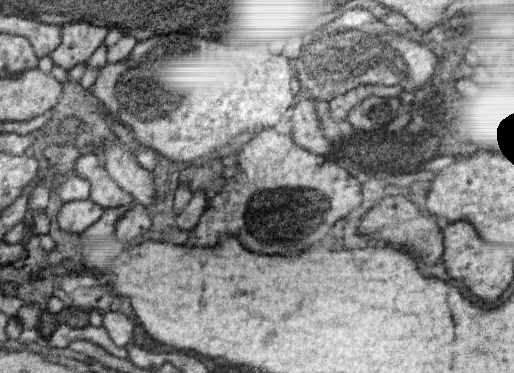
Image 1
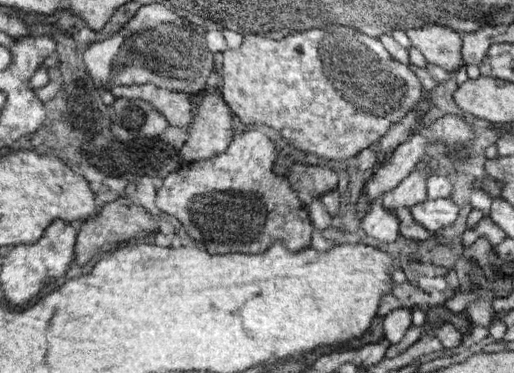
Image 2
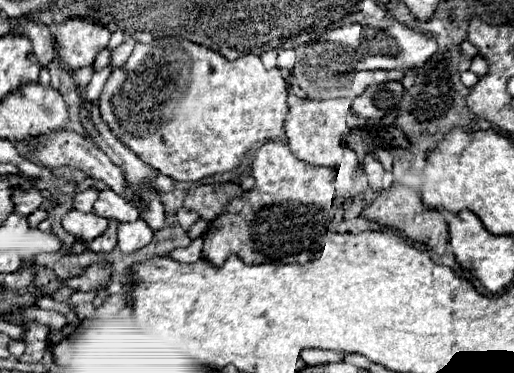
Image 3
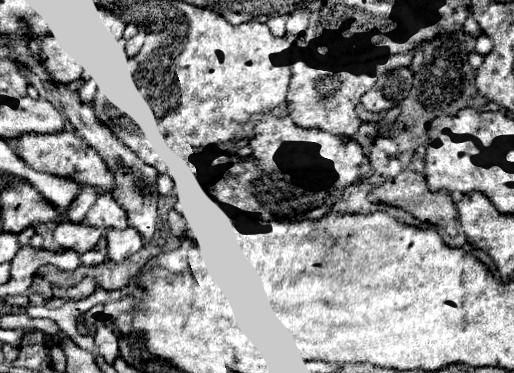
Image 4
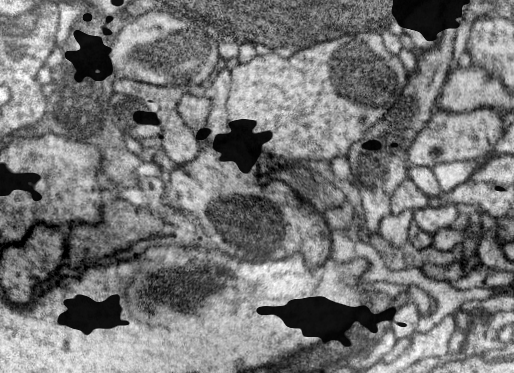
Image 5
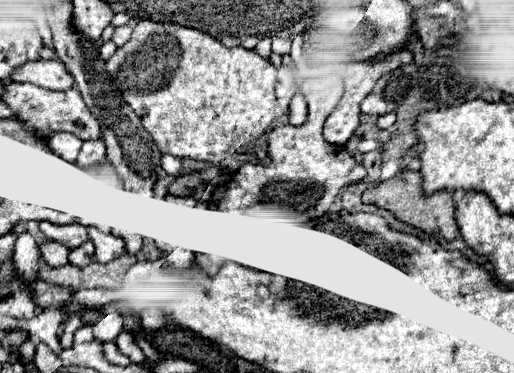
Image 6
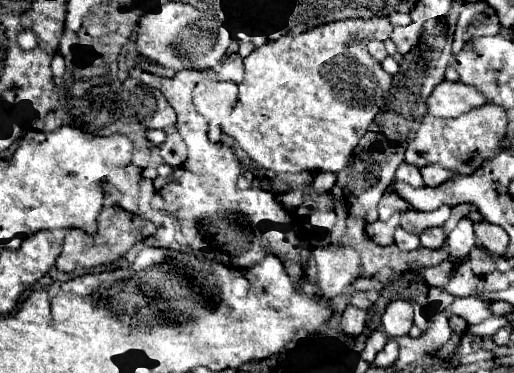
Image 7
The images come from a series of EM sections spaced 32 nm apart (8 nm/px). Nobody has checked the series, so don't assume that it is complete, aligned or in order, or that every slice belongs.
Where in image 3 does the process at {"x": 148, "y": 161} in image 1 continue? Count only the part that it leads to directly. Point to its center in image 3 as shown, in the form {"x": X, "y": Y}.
{"x": 164, "y": 184}

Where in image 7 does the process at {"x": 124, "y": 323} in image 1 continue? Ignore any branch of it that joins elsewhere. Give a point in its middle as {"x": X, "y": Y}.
{"x": 396, "y": 320}

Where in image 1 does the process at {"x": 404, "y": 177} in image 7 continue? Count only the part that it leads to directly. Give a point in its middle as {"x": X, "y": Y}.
{"x": 76, "y": 189}

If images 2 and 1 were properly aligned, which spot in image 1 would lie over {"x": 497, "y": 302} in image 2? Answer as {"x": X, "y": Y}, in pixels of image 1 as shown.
{"x": 12, "y": 302}

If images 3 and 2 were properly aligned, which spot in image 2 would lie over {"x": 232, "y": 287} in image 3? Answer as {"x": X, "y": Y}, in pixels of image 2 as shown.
{"x": 277, "y": 275}

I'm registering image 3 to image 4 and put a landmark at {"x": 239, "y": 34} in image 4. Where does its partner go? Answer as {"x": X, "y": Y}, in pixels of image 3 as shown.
{"x": 236, "y": 70}

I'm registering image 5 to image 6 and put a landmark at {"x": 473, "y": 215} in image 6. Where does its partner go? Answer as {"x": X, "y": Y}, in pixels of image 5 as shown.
{"x": 48, "y": 245}

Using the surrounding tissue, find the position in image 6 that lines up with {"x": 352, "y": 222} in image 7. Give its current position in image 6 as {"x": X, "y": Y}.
{"x": 134, "y": 239}

